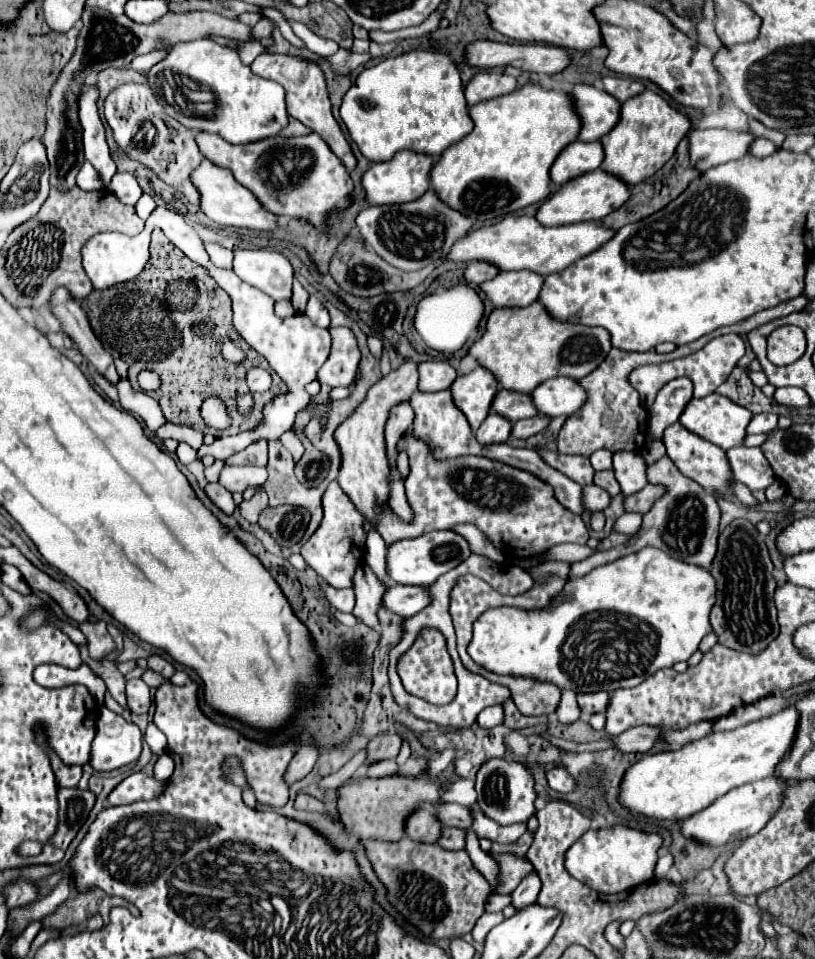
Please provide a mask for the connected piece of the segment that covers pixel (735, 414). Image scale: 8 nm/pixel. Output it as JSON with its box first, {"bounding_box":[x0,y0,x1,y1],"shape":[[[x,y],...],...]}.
{"bounding_box":[679,393,753,449],"shape":[[[711,393],[703,399],[691,399],[683,411],[683,415],[679,417],[679,423],[689,429],[691,433],[715,443],[717,447],[721,449],[731,449],[731,447],[737,447],[741,445],[743,437],[745,437],[745,427],[747,423],[751,421],[753,413],[737,403],[733,403],[729,397],[723,397],[719,393]]]}

